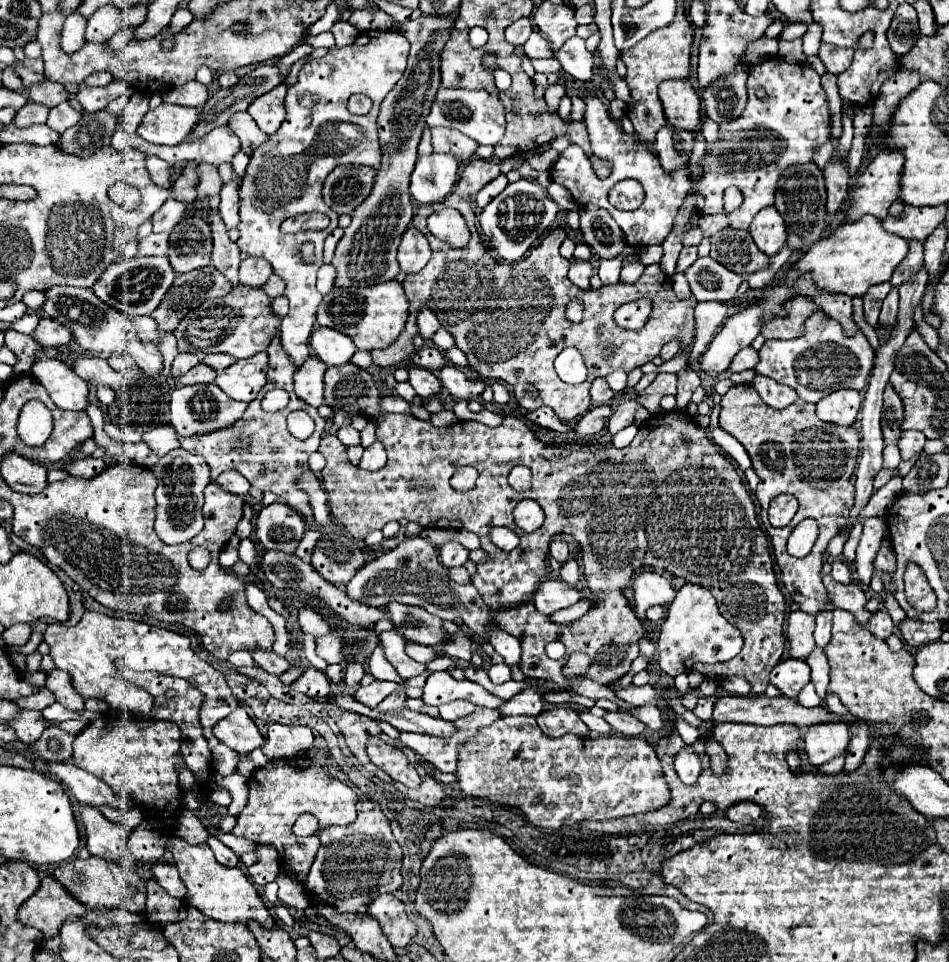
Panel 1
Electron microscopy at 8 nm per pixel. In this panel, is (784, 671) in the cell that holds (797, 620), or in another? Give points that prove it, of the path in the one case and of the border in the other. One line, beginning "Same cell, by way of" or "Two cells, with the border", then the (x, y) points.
Two cells, with the border (785, 657), (793, 657), (797, 658), (798, 660), (805, 660)

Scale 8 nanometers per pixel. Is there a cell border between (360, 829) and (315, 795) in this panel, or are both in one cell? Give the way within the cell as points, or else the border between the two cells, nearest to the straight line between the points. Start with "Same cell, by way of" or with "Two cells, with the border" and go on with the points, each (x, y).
Two cells, with the border (319, 831), (336, 825), (349, 825), (351, 824), (351, 822), (354, 822), (357, 819), (357, 802), (359, 802), (359, 800)

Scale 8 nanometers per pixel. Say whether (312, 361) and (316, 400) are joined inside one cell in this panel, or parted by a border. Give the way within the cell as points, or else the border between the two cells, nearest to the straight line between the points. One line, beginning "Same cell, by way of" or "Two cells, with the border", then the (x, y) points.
Same cell, by way of (315, 381)

